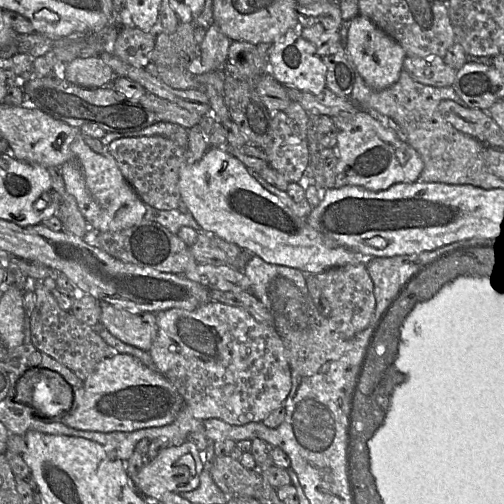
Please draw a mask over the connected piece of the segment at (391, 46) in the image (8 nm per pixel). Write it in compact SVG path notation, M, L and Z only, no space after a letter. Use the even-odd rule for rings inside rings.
M360 14L346 24L348 24L346 54L364 81L375 90L383 90L396 83L407 57L401 45L370 19Z

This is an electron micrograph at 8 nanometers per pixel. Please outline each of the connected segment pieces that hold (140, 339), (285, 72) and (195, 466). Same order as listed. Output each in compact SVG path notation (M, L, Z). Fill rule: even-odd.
M100 302L100 325L120 341L149 352L157 337L156 314L131 312Z
M288 30L275 41L268 57L268 71L287 88L295 88L313 95L321 93L326 88L327 68L323 59L318 56L313 43Z
M185 441L180 446L169 446L156 458L148 460L131 482L140 494L160 499L166 493L180 494L196 489L203 468L203 453L195 444Z

